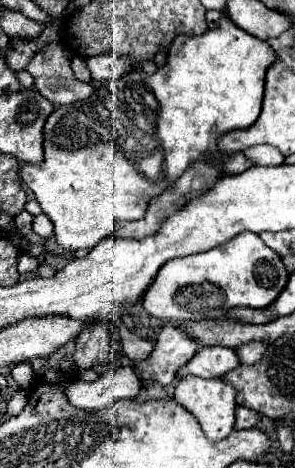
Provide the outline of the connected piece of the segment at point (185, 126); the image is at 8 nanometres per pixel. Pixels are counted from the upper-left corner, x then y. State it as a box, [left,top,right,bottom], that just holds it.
[19,16,275,250]

